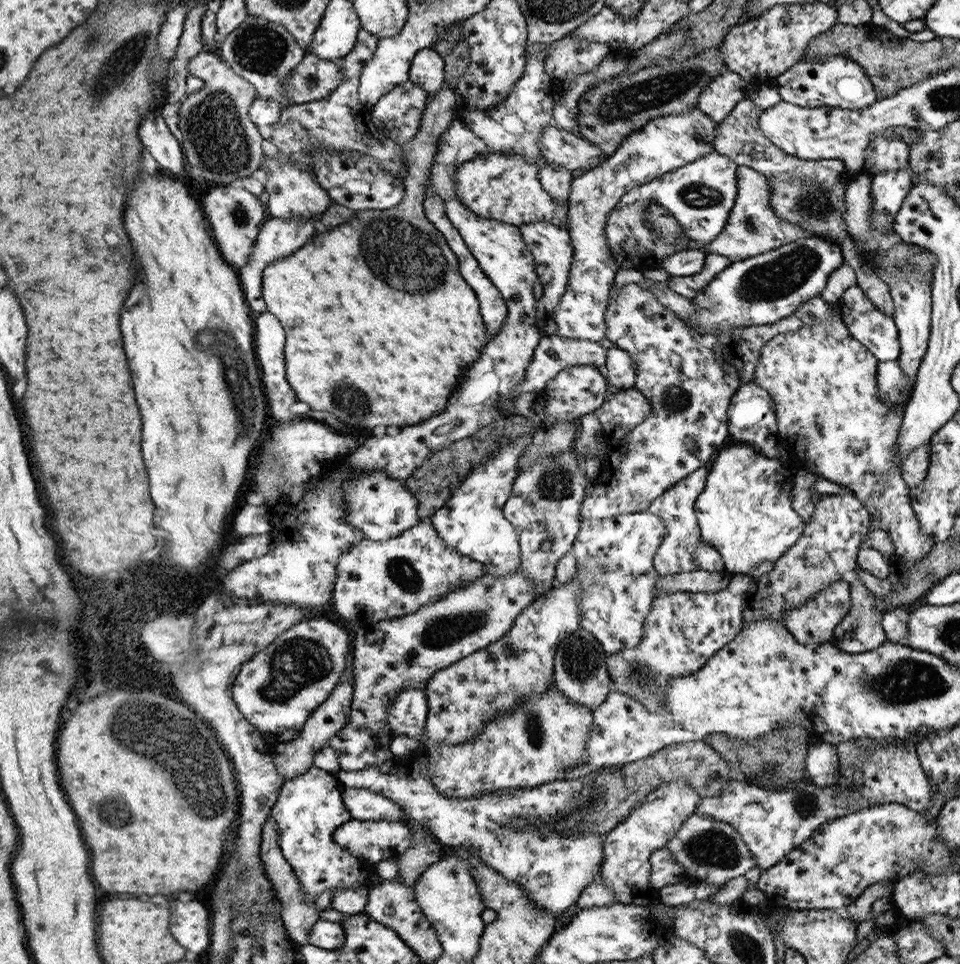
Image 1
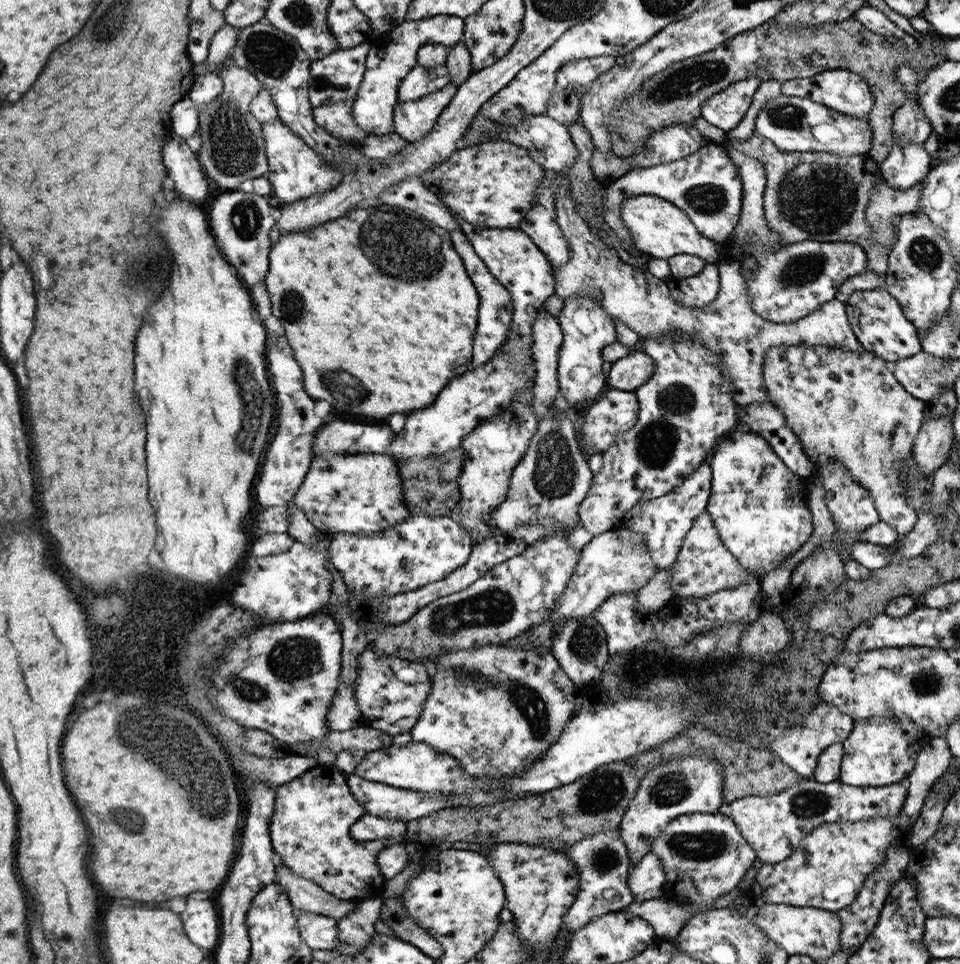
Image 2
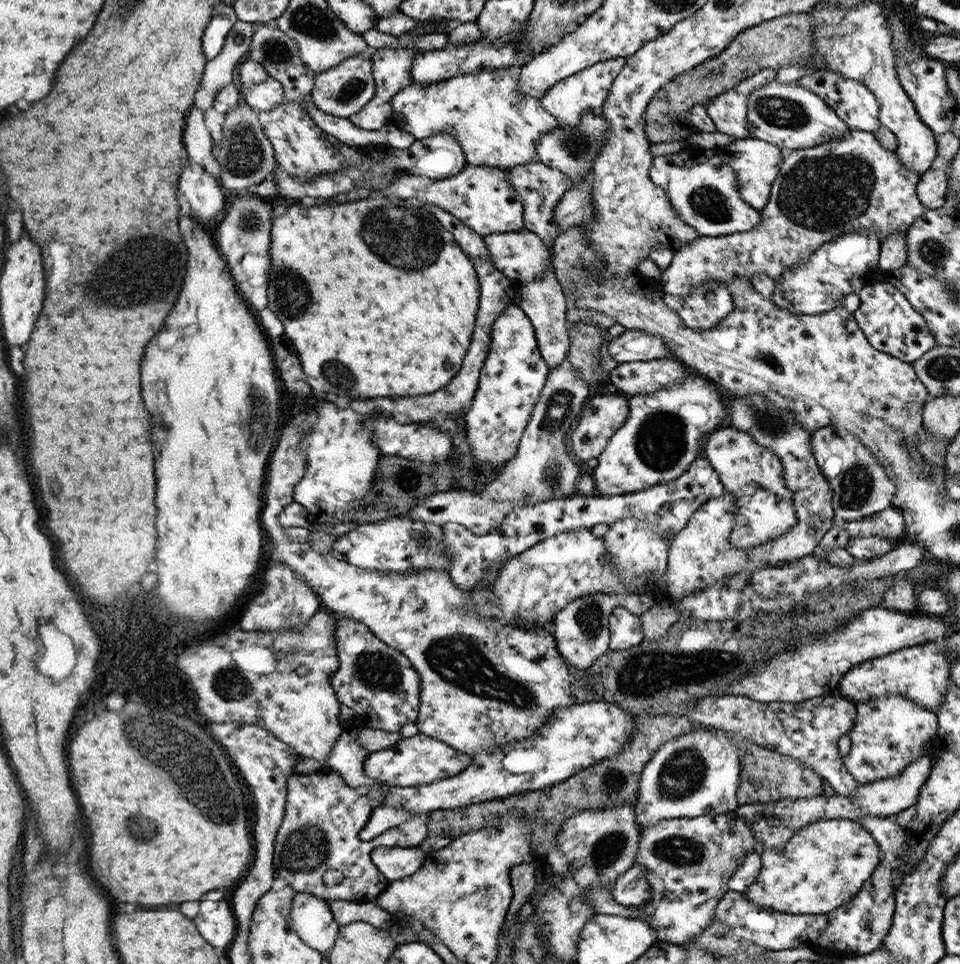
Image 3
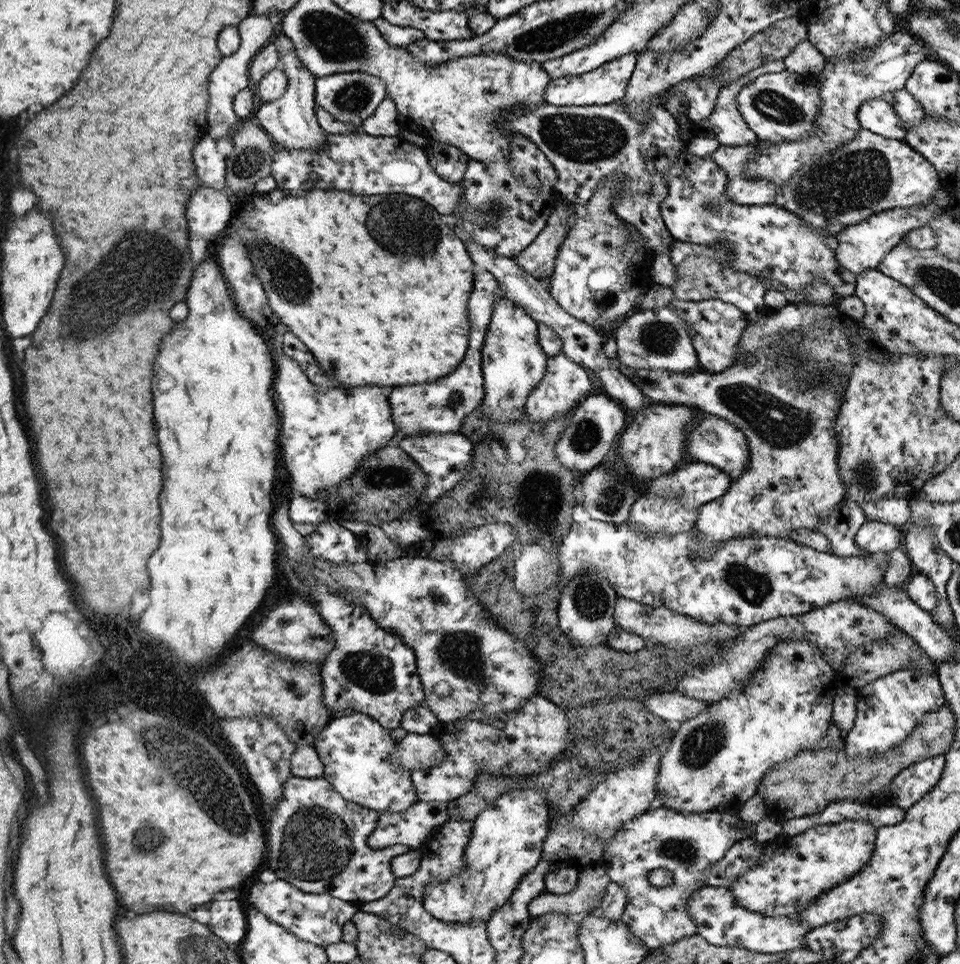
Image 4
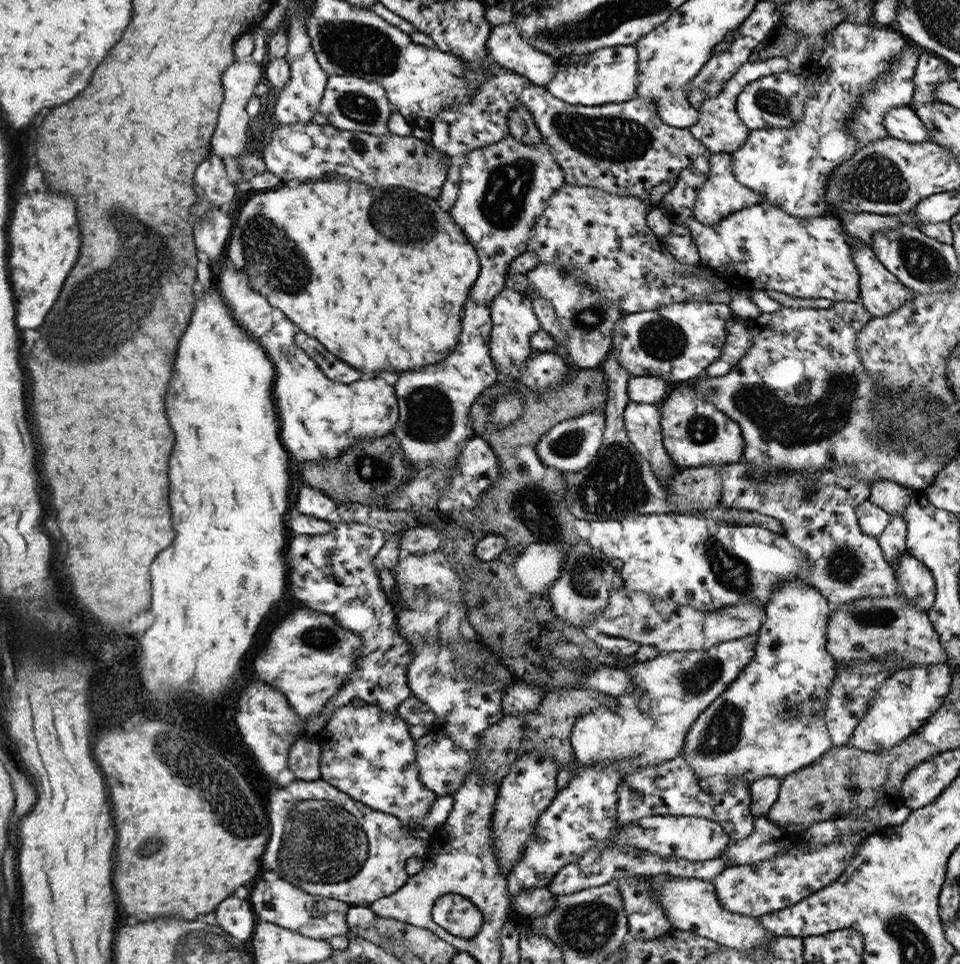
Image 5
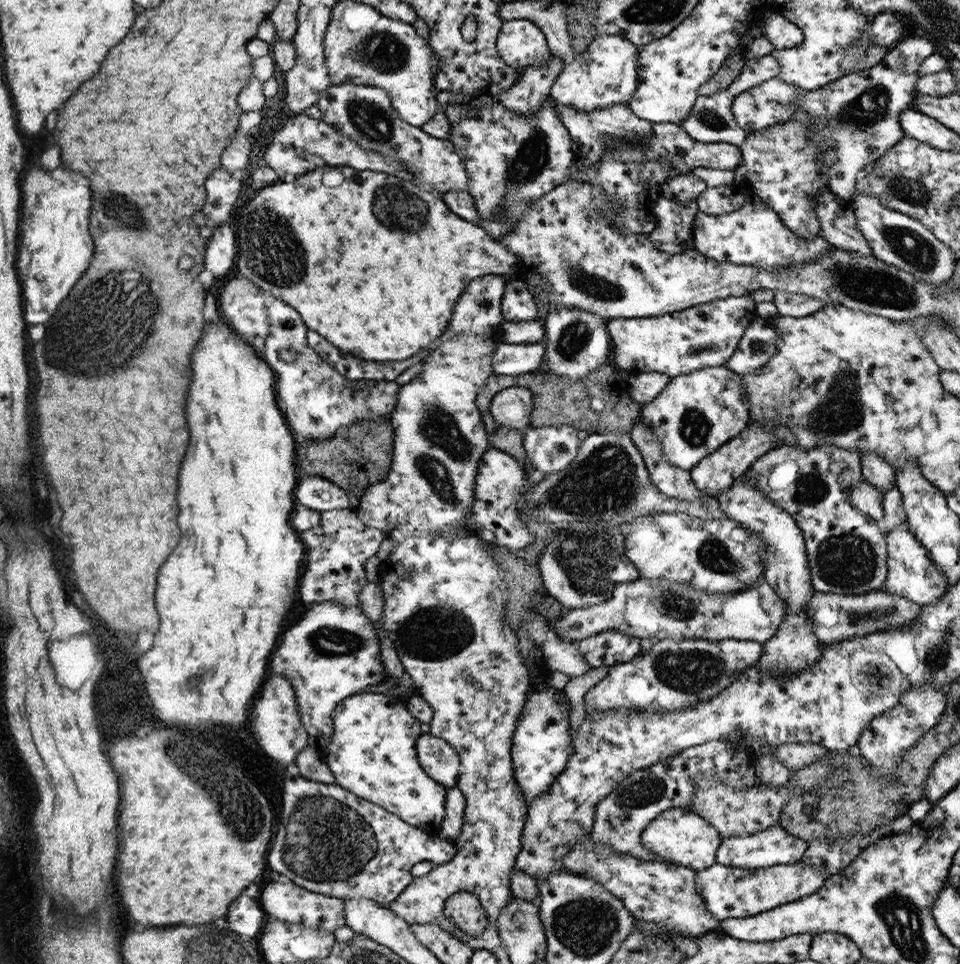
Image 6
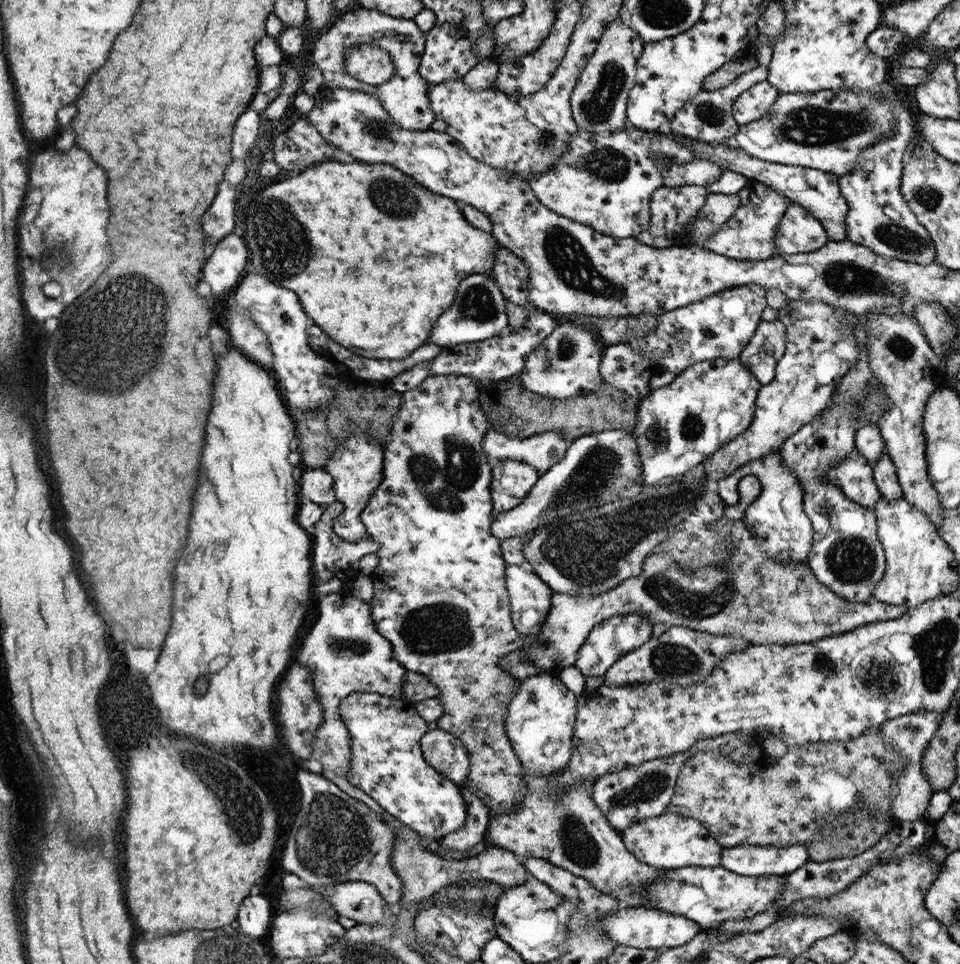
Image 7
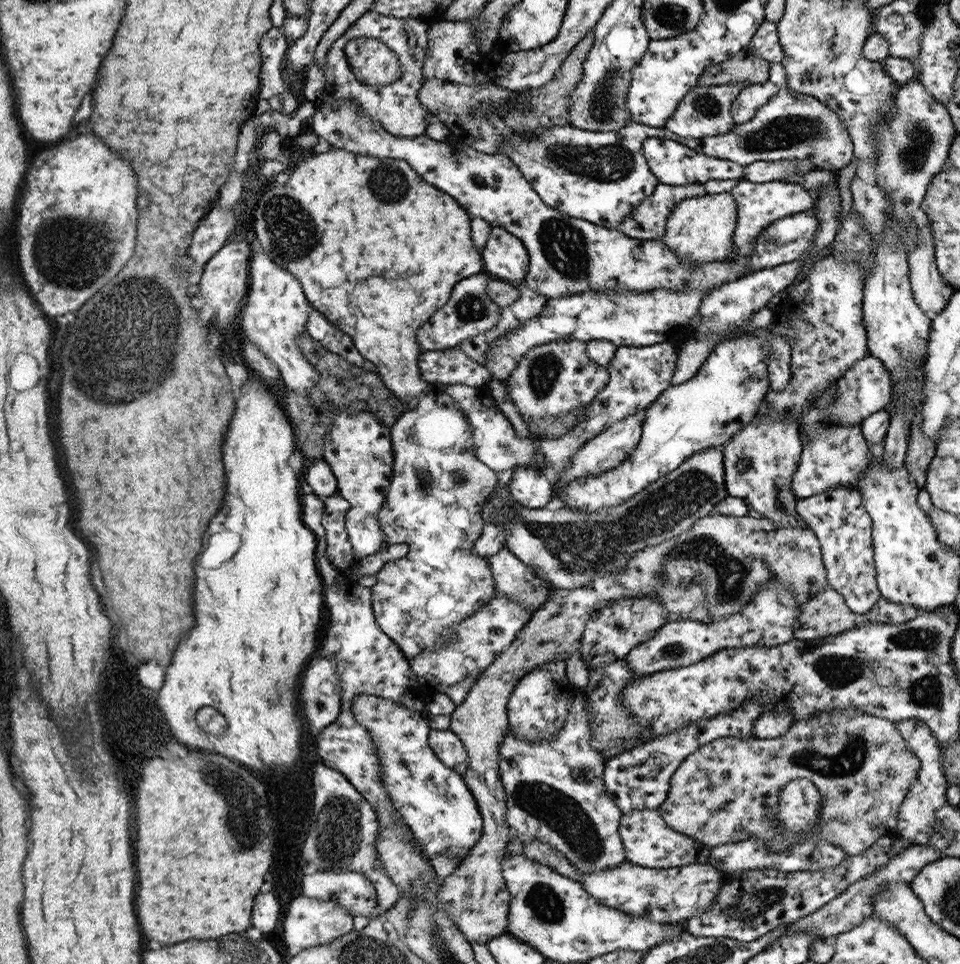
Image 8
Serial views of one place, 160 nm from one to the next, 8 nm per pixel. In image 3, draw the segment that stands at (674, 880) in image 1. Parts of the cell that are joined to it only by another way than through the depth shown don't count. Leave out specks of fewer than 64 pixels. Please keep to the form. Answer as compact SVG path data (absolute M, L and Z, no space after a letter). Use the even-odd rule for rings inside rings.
M634 864L632 869L621 874L617 885L613 887L612 896L626 906L639 906L653 897L653 888L644 878L645 870L642 865Z

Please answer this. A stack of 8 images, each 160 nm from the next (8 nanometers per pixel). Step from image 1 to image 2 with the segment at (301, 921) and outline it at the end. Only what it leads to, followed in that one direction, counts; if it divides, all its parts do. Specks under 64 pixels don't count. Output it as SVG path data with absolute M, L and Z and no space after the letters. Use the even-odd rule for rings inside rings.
M275 861L278 882L276 885L288 890L290 902L294 906L297 918L301 912L311 912L333 919L341 919L358 906L358 901L348 901L336 898L320 886L302 878L284 863Z

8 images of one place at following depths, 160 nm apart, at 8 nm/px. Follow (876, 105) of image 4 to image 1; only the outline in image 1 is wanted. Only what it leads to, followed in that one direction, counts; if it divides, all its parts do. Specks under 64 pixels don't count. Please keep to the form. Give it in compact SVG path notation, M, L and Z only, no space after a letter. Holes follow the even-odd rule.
M842 55L826 57L822 62L798 62L773 81L781 100L803 107L831 106L837 109L858 110L873 105L875 85L867 73L850 57Z

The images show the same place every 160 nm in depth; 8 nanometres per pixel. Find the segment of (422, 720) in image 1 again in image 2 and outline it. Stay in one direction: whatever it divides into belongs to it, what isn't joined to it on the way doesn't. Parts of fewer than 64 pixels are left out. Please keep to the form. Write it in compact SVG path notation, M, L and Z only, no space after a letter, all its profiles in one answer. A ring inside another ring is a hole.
M371 643L359 654L358 676L355 678L355 699L362 724L373 726L386 734L409 732L421 718L432 689L432 680L422 663L395 656L377 654Z

